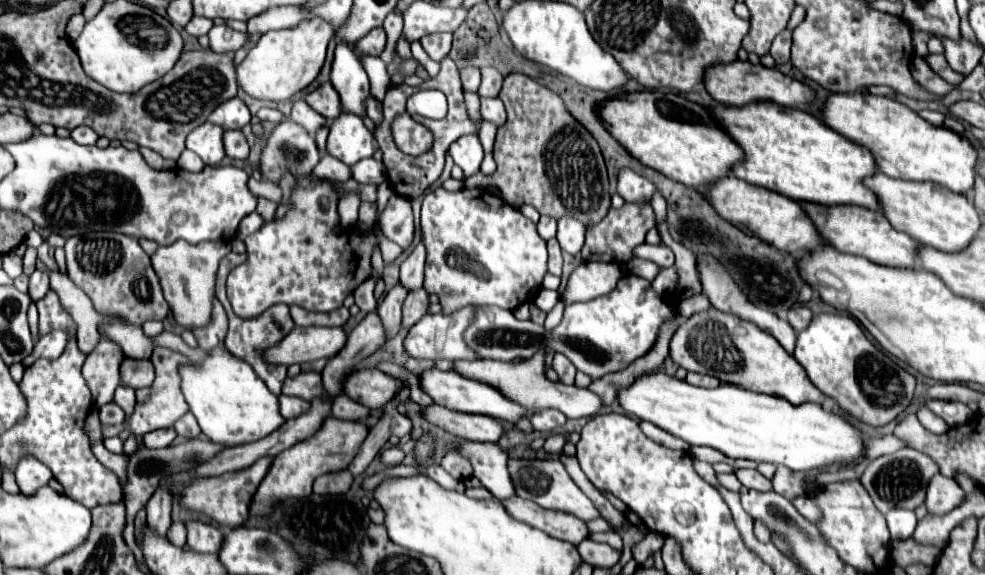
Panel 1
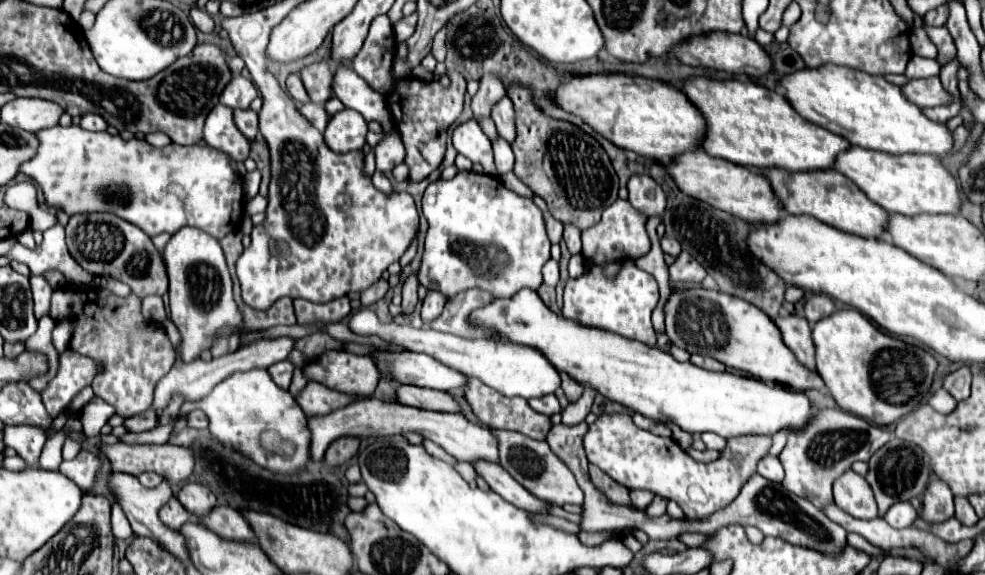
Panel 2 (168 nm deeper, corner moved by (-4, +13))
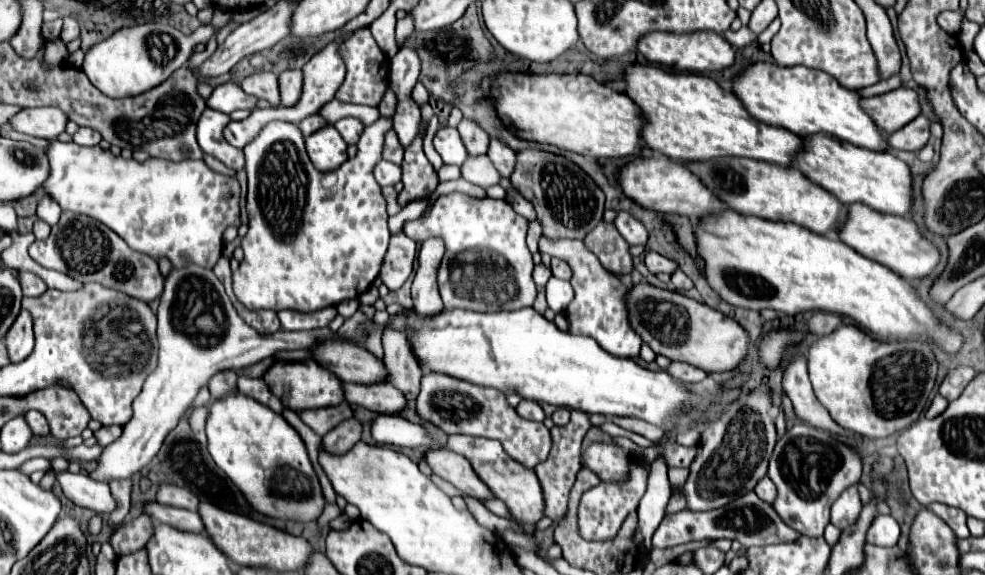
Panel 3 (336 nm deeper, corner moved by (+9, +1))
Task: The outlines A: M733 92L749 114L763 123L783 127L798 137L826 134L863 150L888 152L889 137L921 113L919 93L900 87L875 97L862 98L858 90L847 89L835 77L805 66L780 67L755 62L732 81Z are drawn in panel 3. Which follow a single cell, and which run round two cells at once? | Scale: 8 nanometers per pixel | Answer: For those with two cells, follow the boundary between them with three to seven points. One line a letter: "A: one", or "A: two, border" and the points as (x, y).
A: two, border (862, 98), (861, 105), (865, 111), (889, 136)

